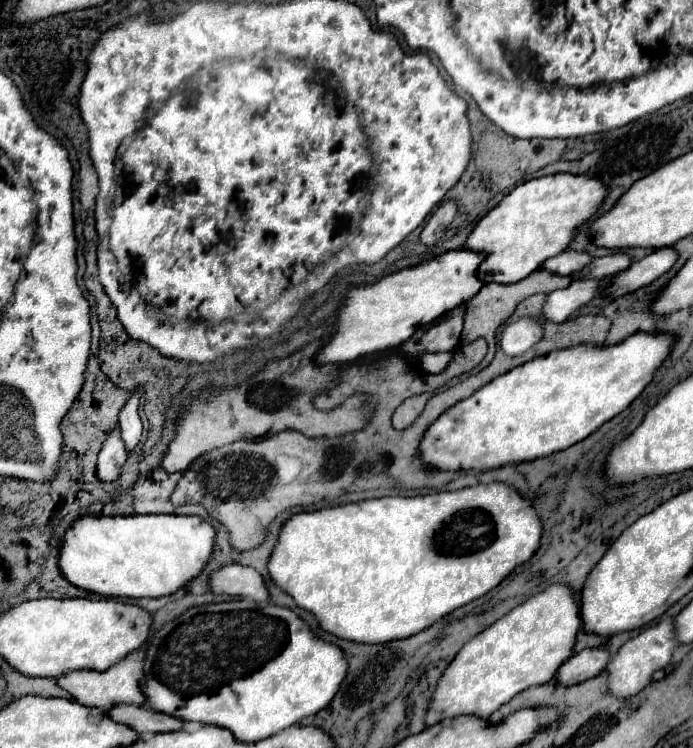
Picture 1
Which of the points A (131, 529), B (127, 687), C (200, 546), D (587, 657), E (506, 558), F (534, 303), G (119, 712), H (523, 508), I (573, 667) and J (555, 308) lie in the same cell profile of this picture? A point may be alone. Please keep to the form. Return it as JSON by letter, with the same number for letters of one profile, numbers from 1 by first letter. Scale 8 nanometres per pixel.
{"A":1,"B":2,"C":1,"D":3,"E":4,"F":5,"G":6,"H":4,"I":3,"J":7}

